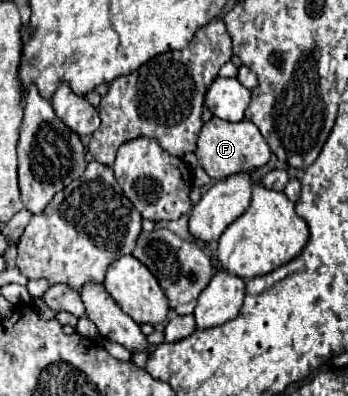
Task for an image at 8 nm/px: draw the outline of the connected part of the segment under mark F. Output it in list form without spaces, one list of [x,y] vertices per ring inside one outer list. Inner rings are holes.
[[[212,117],[210,121],[204,123],[198,145],[196,145],[196,157],[202,165],[202,169],[212,177],[212,179],[226,179],[234,173],[240,171],[252,171],[270,161],[270,147],[266,145],[264,137],[258,133],[258,127],[252,121],[238,121],[238,123],[228,123],[218,117]]]

